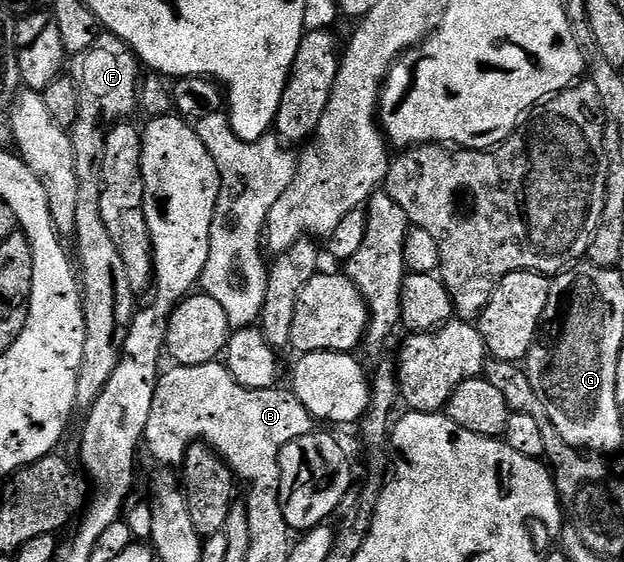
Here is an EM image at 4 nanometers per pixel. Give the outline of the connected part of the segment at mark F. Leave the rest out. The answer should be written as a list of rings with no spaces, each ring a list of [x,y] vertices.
[[[101,33],[94,41],[94,45],[90,45],[90,49],[86,49],[82,53],[71,56],[70,59],[70,77],[76,83],[76,88],[80,94],[80,104],[78,105],[78,117],[75,125],[70,128],[72,136],[72,144],[74,145],[74,157],[76,158],[76,172],[78,173],[78,210],[76,210],[76,234],[74,242],[76,242],[76,251],[80,254],[80,263],[78,259],[78,282],[82,288],[82,298],[84,300],[84,320],[86,321],[86,345],[82,349],[82,365],[78,369],[78,389],[76,390],[76,406],[80,409],[91,408],[92,402],[98,398],[100,391],[106,385],[106,381],[110,381],[110,377],[114,373],[114,369],[120,364],[120,356],[126,337],[128,336],[128,327],[132,323],[134,314],[134,306],[132,307],[132,298],[134,292],[130,285],[130,277],[126,277],[126,265],[122,265],[122,253],[118,253],[118,249],[114,245],[114,237],[110,237],[110,233],[106,230],[106,221],[102,221],[102,209],[100,208],[100,160],[104,157],[104,136],[106,129],[114,123],[127,120],[132,114],[138,111],[138,96],[140,94],[140,86],[142,80],[142,67],[136,57],[136,52],[132,50],[128,44],[123,43],[118,36],[111,33]]]

